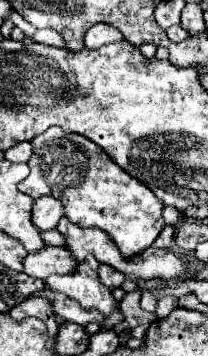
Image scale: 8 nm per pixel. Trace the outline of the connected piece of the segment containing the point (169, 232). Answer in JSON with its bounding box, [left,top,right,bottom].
[153,226,177,248]

